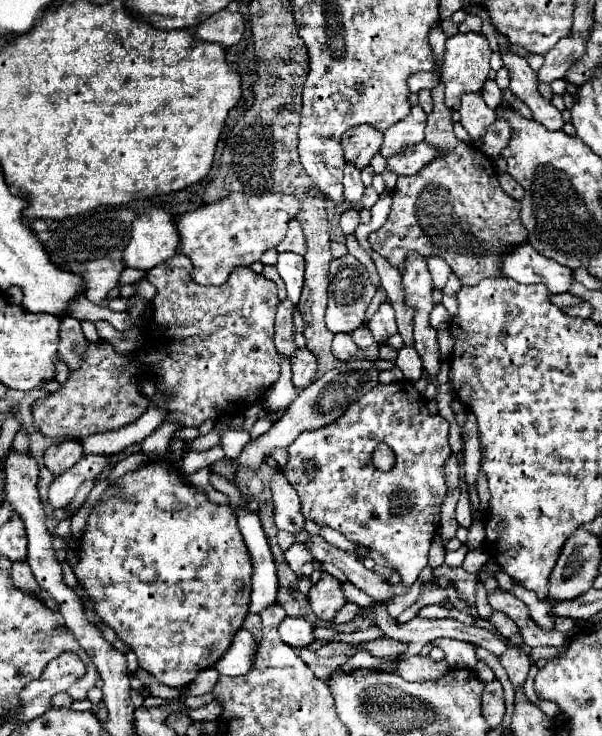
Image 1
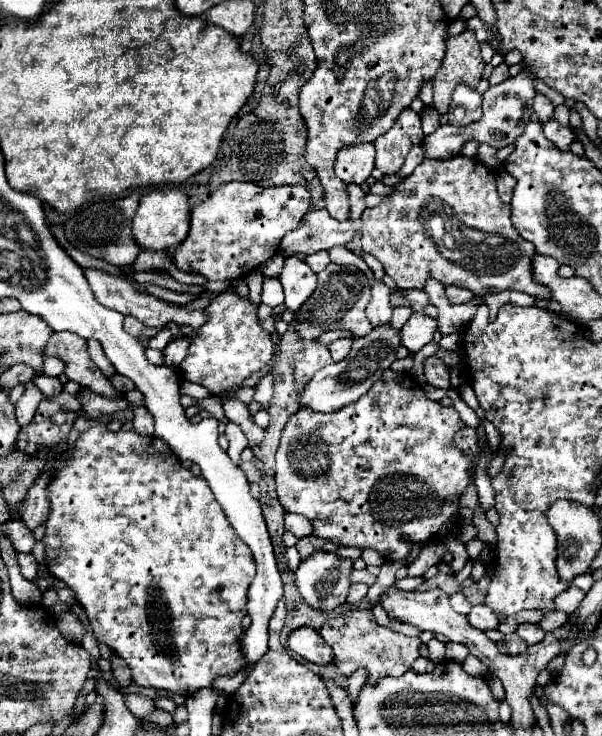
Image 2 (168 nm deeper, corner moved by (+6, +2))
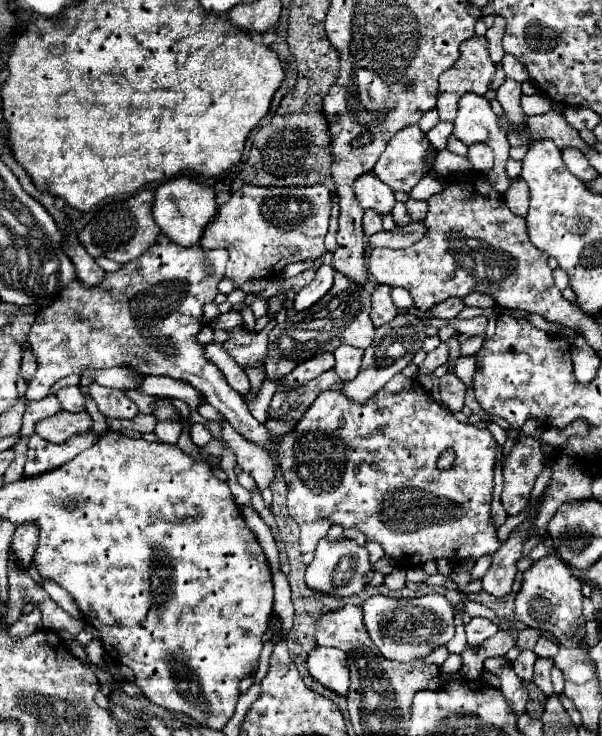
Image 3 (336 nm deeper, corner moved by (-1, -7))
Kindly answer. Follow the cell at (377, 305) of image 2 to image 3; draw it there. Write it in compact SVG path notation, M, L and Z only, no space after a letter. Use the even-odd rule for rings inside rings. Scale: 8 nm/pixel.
M378 284L374 290L372 290L372 312L370 312L370 318L376 326L382 326L386 322L390 322L396 314L398 314L398 308L394 306L392 298L390 298L390 288L384 286L384 284Z

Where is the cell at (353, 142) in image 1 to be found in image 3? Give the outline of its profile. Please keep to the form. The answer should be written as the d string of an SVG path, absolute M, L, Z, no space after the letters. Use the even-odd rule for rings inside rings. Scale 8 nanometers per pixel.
M374 174L360 176L354 184L354 192L356 192L356 198L362 208L374 210L380 216L388 214L396 202L394 190L390 186L378 182L378 178L374 178Z

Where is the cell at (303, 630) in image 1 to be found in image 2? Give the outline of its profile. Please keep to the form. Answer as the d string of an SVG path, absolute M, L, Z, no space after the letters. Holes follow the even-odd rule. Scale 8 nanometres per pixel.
M299 627L295 631L291 631L287 645L293 653L301 655L307 661L313 663L329 663L333 661L333 651L331 647L325 643L325 639L313 629L313 627Z

